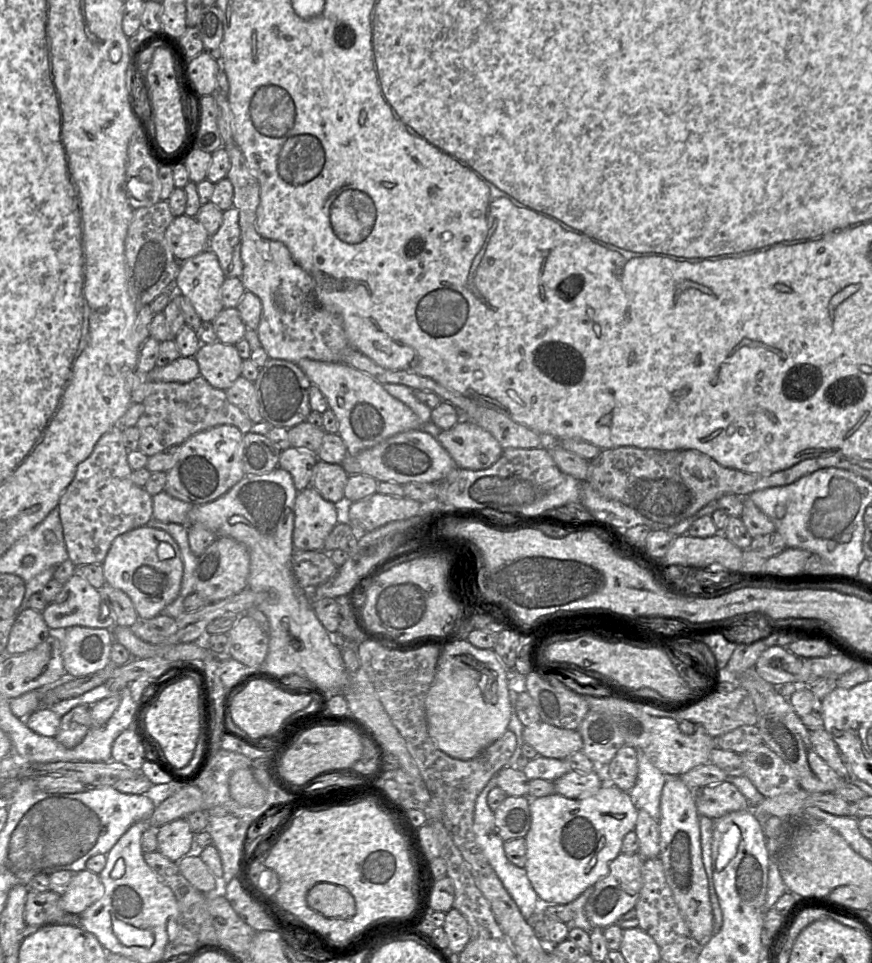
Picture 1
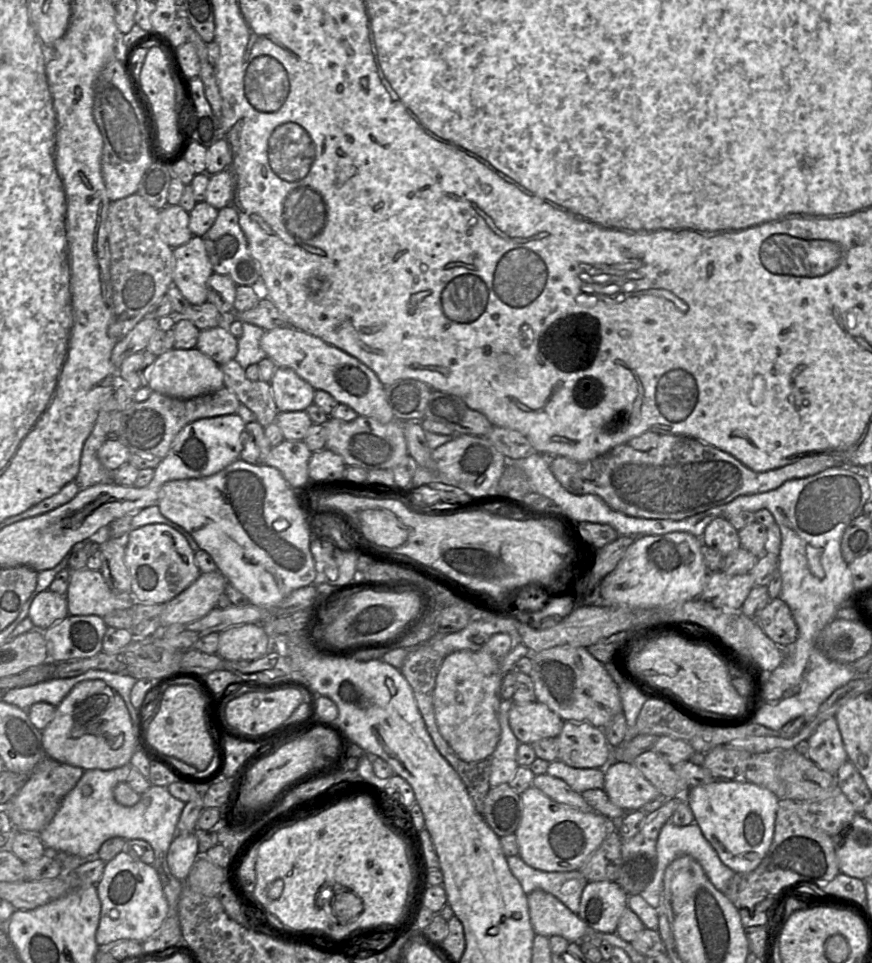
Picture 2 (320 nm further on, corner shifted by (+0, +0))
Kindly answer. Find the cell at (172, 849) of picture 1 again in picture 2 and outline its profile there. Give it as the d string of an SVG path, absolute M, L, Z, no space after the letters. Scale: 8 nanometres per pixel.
M195 833L178 834L170 844L167 861L172 874L185 882L194 862L200 857Z

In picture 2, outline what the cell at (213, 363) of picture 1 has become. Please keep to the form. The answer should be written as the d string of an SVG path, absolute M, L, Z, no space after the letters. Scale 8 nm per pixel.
M222 324L200 331L196 348L218 365L225 365L235 359L238 339Z

